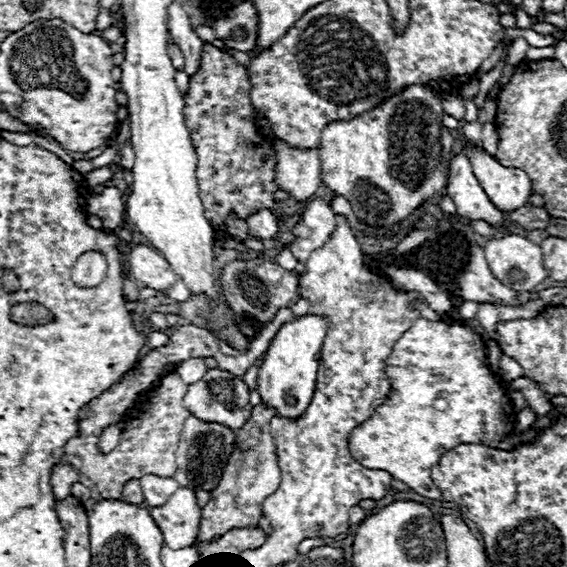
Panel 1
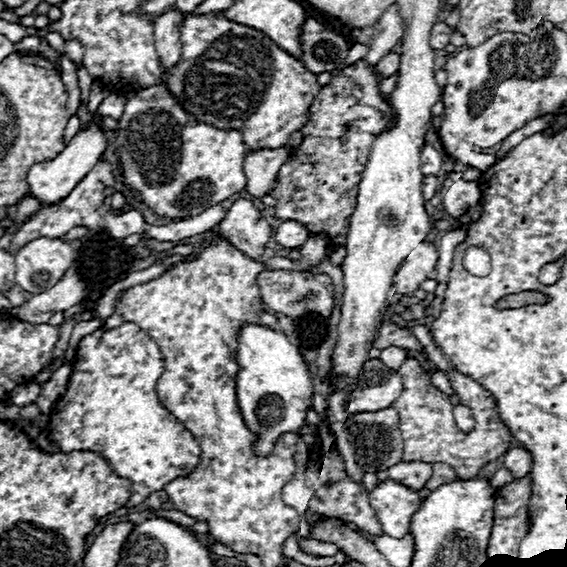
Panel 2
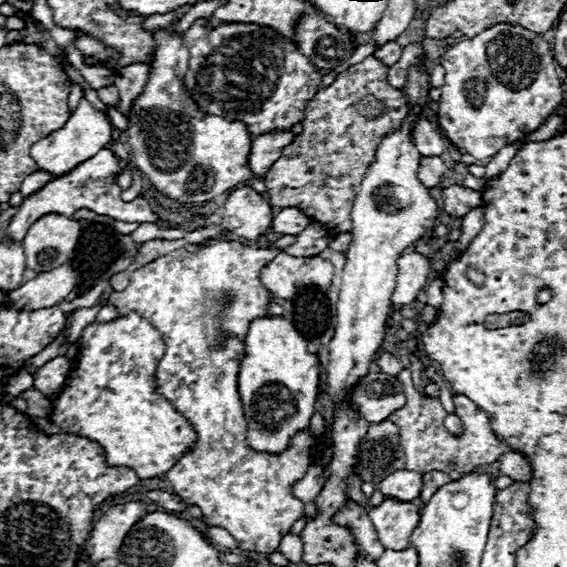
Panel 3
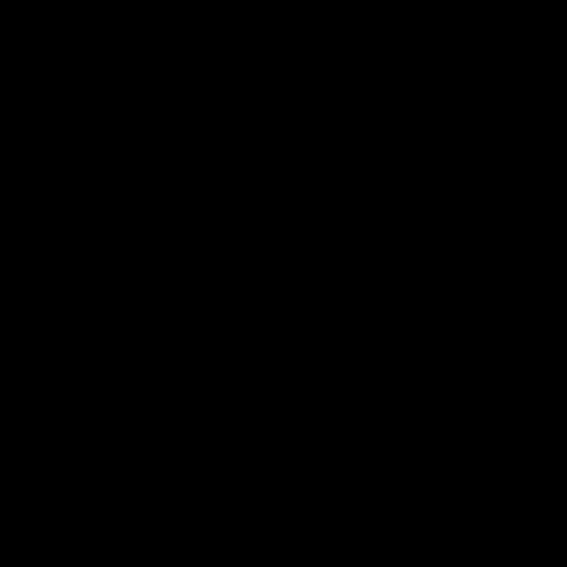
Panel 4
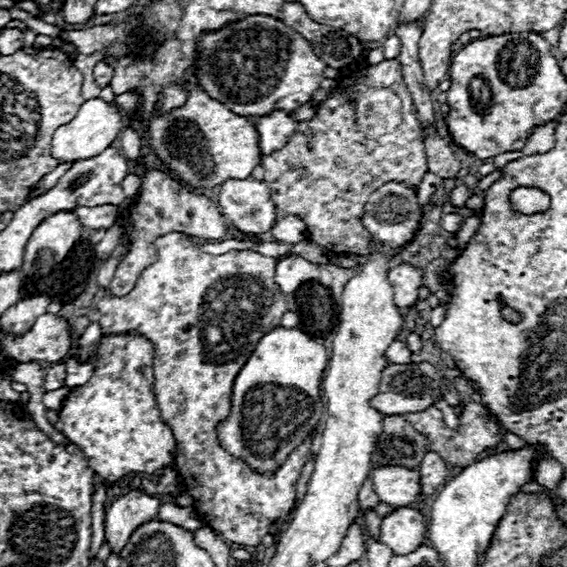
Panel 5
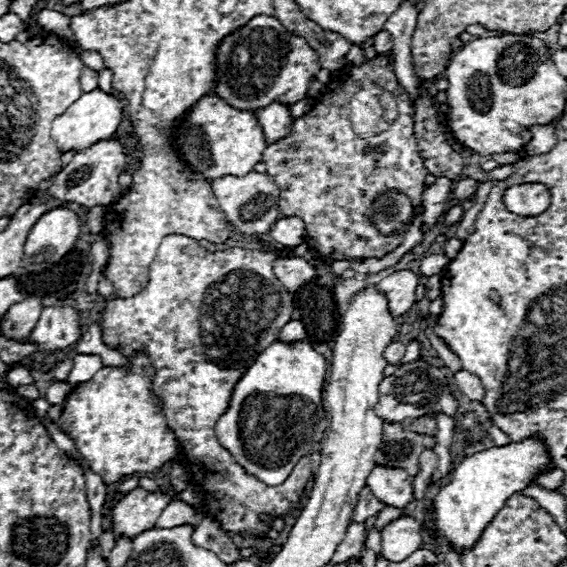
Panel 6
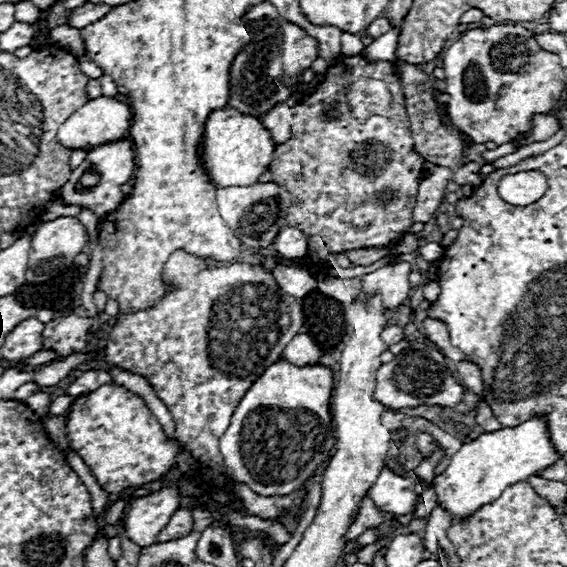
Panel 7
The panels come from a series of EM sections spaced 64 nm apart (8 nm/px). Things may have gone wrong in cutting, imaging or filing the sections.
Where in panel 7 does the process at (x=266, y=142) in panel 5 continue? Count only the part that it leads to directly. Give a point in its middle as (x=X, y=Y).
(x=280, y=122)

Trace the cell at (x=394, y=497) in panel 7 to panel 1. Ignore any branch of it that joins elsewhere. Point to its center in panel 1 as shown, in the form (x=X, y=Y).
(x=155, y=492)

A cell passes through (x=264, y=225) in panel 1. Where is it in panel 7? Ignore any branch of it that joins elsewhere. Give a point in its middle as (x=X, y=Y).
(x=291, y=243)

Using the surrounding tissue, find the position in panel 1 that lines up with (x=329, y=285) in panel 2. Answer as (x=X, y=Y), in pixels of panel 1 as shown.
(x=233, y=275)

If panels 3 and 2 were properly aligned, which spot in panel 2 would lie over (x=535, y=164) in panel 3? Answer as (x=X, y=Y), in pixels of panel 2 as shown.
(x=539, y=151)

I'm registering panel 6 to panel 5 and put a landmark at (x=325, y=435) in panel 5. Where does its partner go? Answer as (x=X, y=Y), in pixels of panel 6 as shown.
(x=326, y=442)

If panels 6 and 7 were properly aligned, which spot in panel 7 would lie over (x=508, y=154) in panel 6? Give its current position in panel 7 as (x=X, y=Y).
(x=503, y=142)

